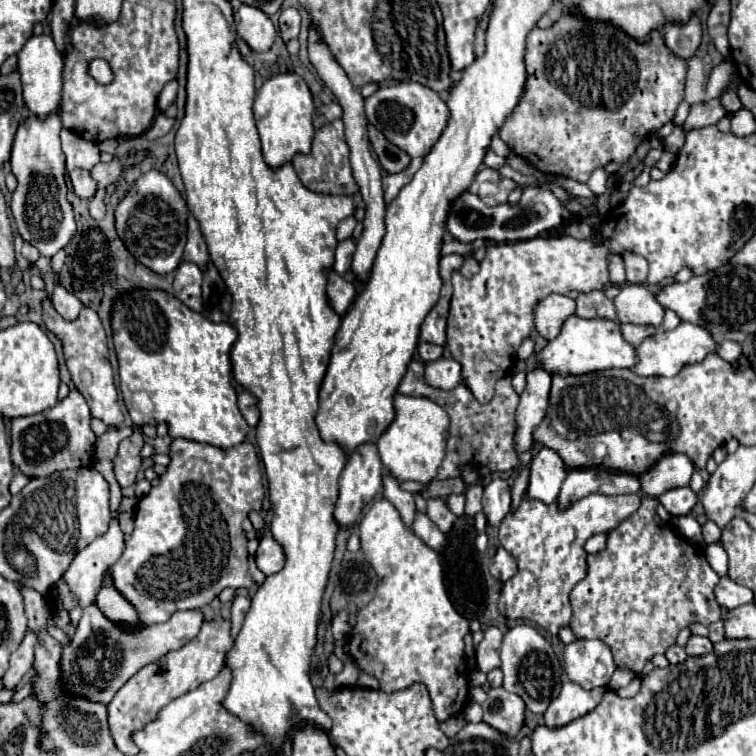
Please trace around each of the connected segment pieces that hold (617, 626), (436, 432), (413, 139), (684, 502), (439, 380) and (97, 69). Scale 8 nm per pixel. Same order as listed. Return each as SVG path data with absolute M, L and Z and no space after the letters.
M643 497L641 507L623 525L607 533L605 549L587 555L587 575L579 581L571 599L571 629L577 639L601 639L613 651L615 665L619 669L629 669L635 675L643 675L643 667L655 655L665 653L679 631L691 623L711 625L721 619L721 605L715 597L715 587L719 583L717 573L709 567L703 551L675 533L671 523L661 521L657 515L659 501L655 497Z
M395 395L395 421L379 437L377 449L385 469L399 481L429 483L437 477L437 469L445 457L449 431L449 415L427 397Z
M413 81L381 87L369 99L365 99L365 113L369 123L373 123L393 145L397 145L409 157L425 157L449 121L447 103L435 91Z
M679 487L659 495L659 501L673 515L687 515L695 507L697 495L691 491L691 487Z
M451 357L427 363L427 383L437 389L455 389L461 383L461 365Z
M91 59L89 61L89 75L101 85L109 85L113 81L113 69L111 69L109 61L105 61L105 59Z

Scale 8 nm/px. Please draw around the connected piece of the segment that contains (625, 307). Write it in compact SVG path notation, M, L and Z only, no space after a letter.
M625 283L615 297L615 307L621 323L659 327L663 321L663 307L645 285Z

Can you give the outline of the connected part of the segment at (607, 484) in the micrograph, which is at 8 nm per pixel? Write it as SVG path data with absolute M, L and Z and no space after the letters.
M573 469L563 481L557 507L565 511L579 499L587 497L589 493L627 495L639 491L641 491L641 481L635 475L625 475L625 473L615 475L613 471L607 469Z

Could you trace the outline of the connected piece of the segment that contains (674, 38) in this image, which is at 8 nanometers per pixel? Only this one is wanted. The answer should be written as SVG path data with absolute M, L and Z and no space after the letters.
M693 17L689 23L679 23L679 25L667 23L663 27L663 33L665 33L667 47L683 59L693 57L693 53L701 45L701 35L703 35L701 21L697 17Z

